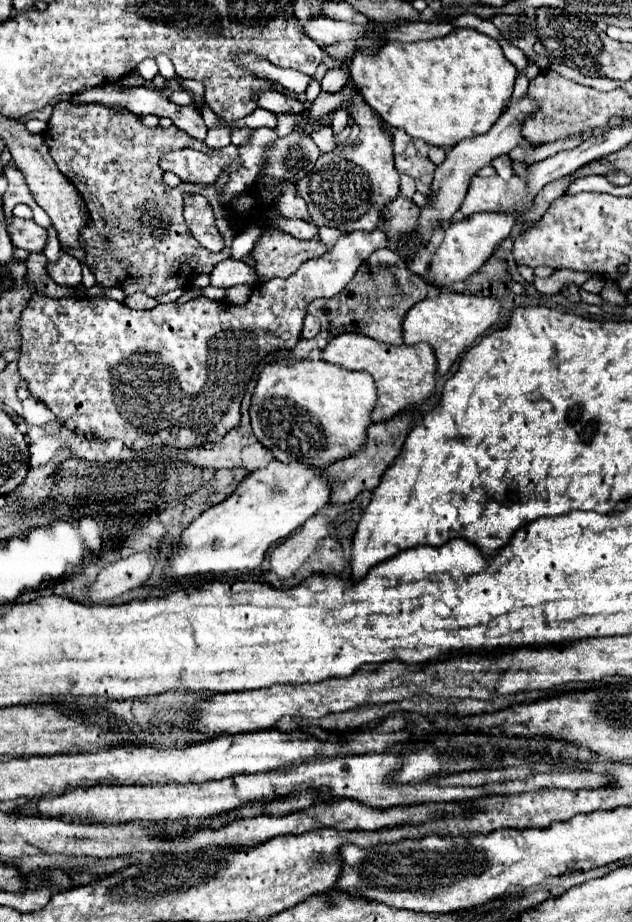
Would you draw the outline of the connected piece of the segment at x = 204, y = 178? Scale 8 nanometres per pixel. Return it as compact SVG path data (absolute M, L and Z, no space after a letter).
M178 150L162 156L160 168L170 170L176 166L176 175L183 182L212 186L218 176L232 164L232 158L222 152L198 152L198 150Z

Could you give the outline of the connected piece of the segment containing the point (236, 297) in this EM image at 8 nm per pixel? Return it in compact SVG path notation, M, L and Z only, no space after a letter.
M232 286L228 288L226 300L232 304L244 304L250 298L250 286Z

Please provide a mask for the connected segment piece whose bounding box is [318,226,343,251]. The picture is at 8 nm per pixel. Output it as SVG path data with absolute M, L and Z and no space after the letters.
M320 227L319 239L328 246L328 251L332 249L332 246L337 242L338 238L343 234L338 228Z

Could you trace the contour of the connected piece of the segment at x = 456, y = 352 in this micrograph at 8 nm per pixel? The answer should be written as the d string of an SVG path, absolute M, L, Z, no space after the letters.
M440 292L434 298L426 298L420 304L414 304L408 314L404 316L404 344L416 344L416 342L428 342L436 354L436 372L442 376L450 370L450 366L470 348L476 344L476 340L500 318L500 302L496 298L484 298L484 296L468 296L458 292Z

